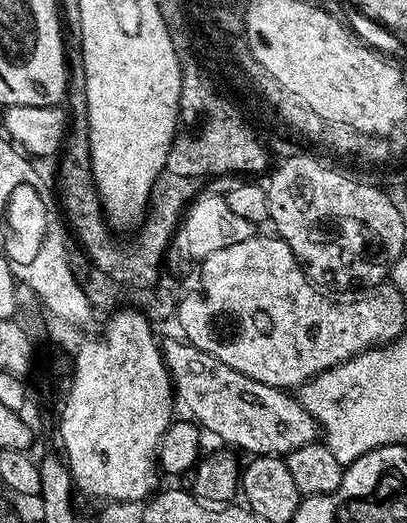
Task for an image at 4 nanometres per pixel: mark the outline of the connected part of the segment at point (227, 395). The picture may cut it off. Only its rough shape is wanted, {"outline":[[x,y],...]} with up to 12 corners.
{"outline":[[185,338],[161,341],[177,403],[231,449],[319,439],[301,399]]}

